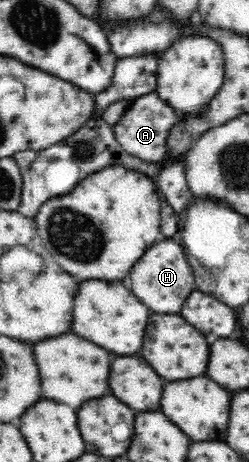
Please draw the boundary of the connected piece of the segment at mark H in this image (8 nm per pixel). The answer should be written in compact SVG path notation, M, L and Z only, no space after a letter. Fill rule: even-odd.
M165 238L157 244L153 244L145 256L139 260L137 268L133 268L133 272L129 274L131 278L131 292L145 304L149 306L153 312L159 314L179 314L179 310L183 308L185 300L189 298L189 294L195 290L196 272L191 272L191 266L187 260L191 260L185 256L182 242L175 242L173 238Z

